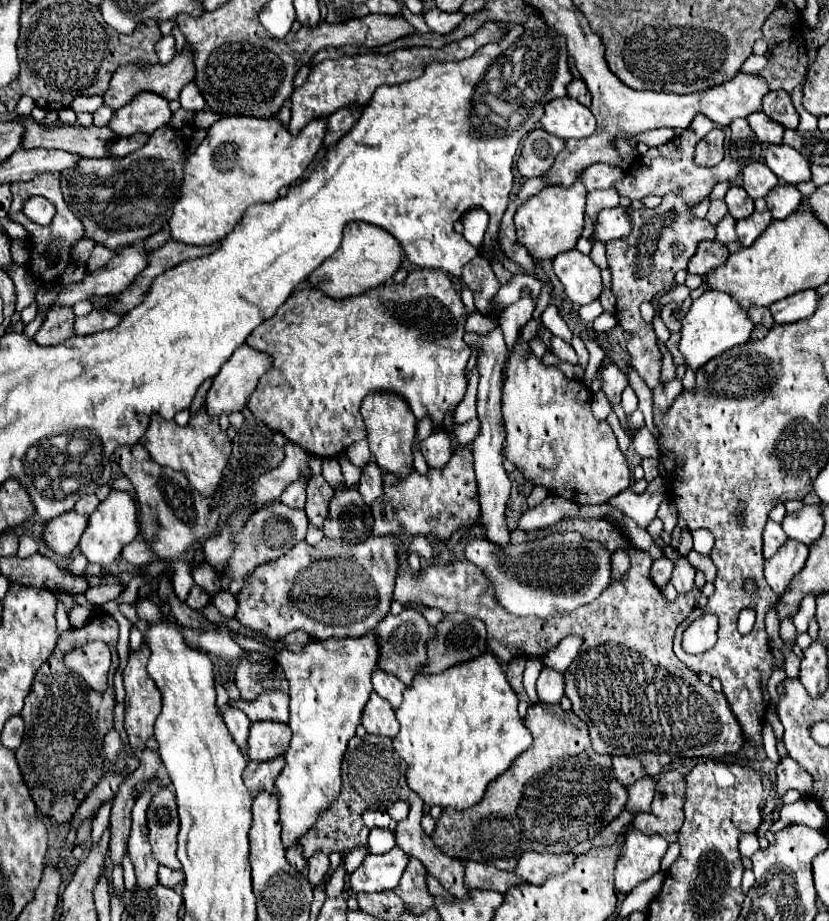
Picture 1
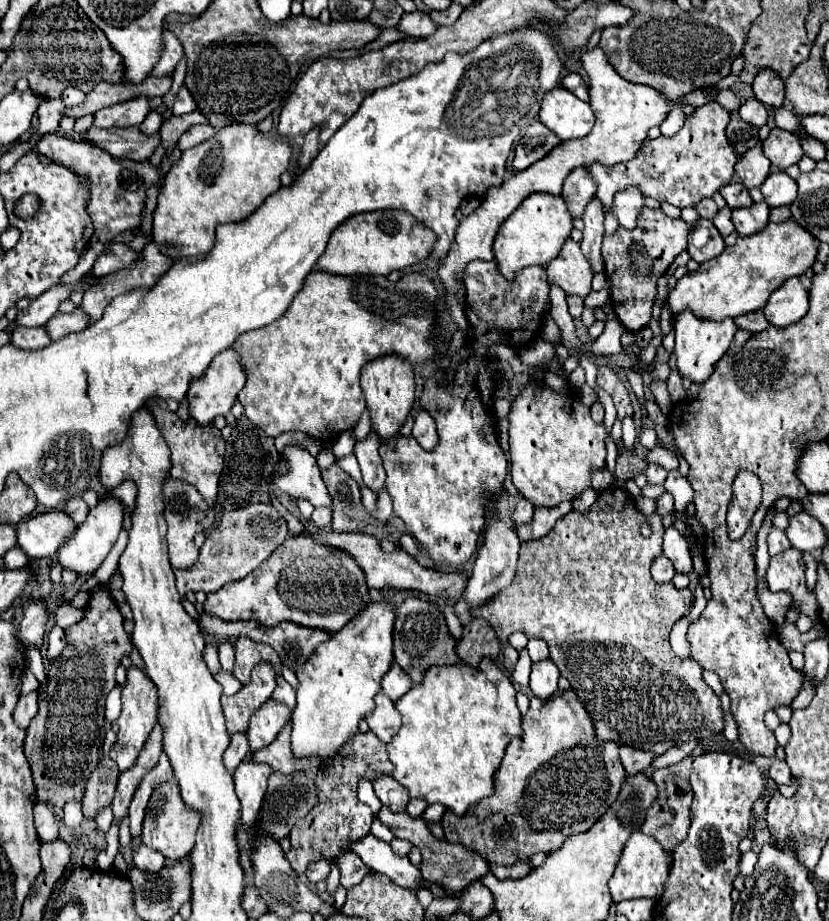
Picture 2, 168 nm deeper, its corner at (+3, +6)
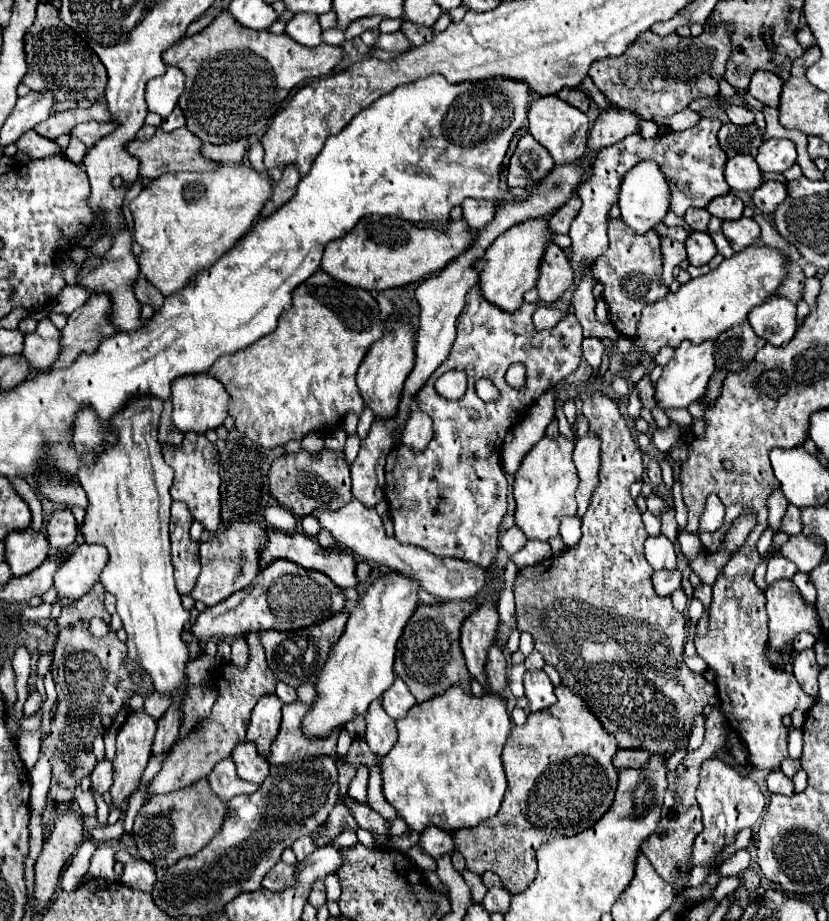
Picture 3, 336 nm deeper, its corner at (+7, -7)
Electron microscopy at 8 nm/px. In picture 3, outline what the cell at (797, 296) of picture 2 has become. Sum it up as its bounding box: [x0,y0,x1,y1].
[749,296,797,346]

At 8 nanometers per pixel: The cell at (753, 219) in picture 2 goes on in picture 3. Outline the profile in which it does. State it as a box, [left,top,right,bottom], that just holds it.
[721,218,759,252]

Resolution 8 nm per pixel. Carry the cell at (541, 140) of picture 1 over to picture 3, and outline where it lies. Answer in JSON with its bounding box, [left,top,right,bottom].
[507,134,555,188]

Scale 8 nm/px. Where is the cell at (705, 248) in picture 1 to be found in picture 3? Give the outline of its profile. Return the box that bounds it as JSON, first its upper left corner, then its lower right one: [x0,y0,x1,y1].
[685,232,717,266]

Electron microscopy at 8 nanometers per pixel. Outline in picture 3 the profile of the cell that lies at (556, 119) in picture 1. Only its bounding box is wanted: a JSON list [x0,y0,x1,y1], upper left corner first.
[529,96,589,164]

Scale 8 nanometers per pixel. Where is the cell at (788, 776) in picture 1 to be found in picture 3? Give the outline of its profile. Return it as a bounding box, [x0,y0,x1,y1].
[767,770,793,796]

